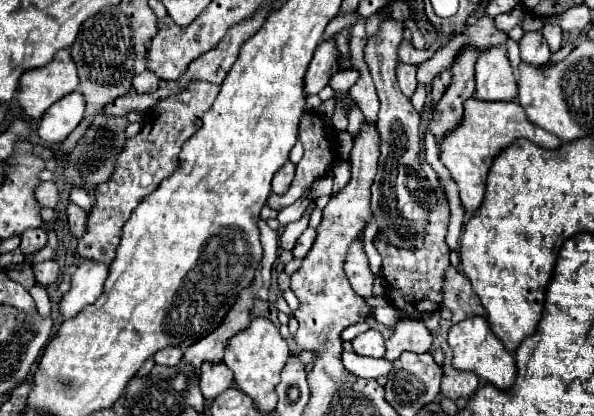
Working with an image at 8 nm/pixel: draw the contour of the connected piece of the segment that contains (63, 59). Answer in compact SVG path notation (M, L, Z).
M61 49L47 65L29 69L21 75L17 101L27 119L41 119L45 109L73 93L77 85L77 67L71 61L69 49Z

